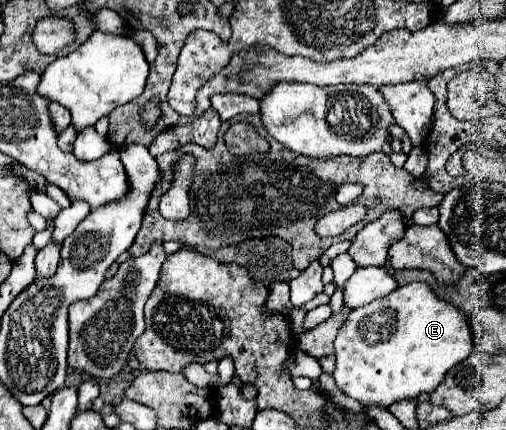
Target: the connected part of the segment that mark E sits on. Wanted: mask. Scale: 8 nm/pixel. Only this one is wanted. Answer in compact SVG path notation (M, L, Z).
M412 282L384 298L378 298L366 306L354 308L342 324L336 340L336 372L334 380L342 392L360 400L364 406L378 404L388 408L404 398L418 398L434 390L446 372L472 354L476 348L476 334L472 320L452 302L438 298L426 282Z

